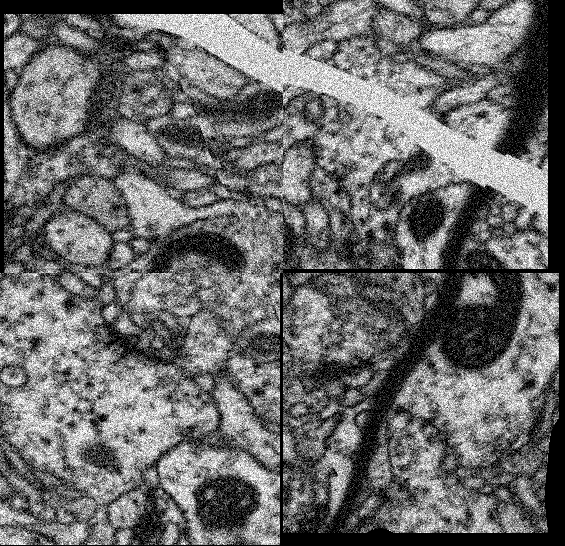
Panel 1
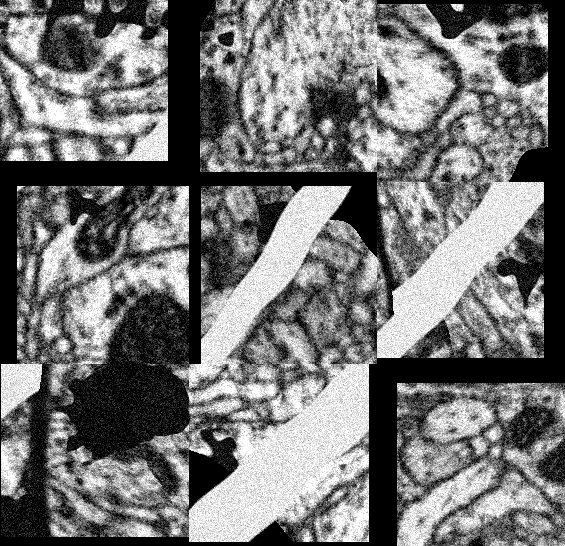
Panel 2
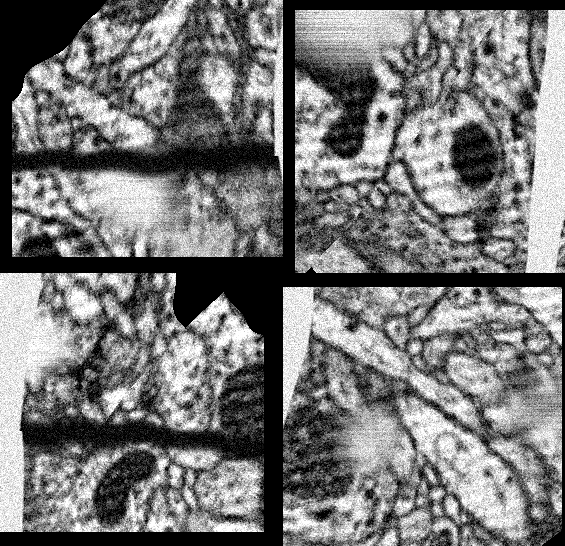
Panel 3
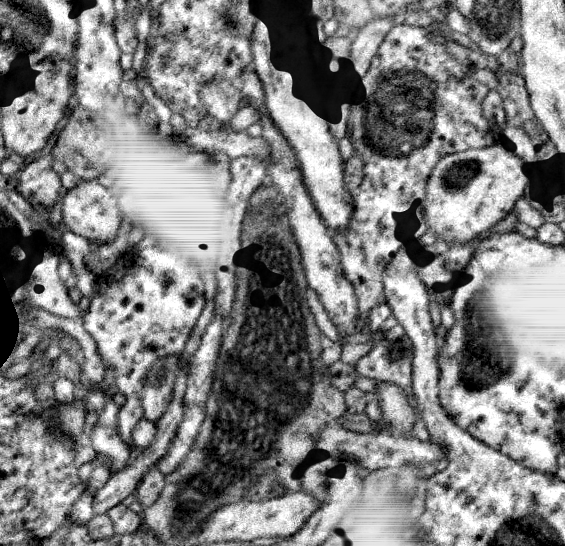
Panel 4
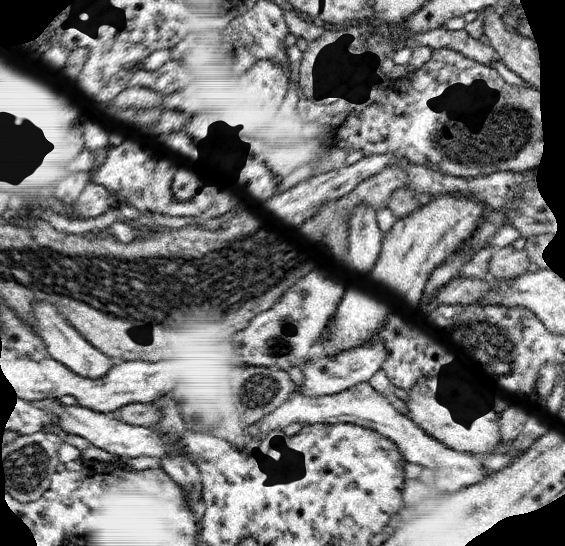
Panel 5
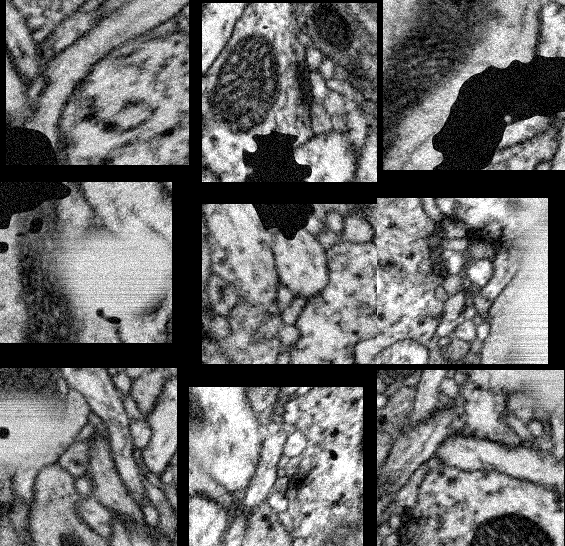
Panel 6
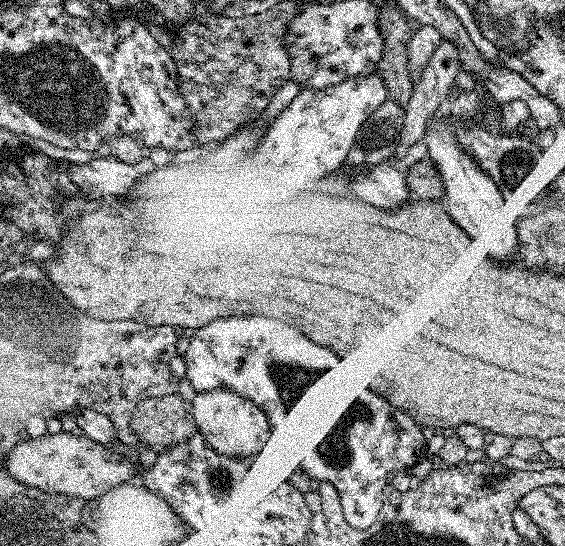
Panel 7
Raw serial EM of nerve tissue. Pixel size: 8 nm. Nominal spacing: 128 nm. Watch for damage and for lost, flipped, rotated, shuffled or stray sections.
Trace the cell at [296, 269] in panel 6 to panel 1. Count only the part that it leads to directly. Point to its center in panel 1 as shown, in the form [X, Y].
[76, 238]

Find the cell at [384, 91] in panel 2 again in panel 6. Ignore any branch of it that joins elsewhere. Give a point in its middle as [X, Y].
[320, 172]

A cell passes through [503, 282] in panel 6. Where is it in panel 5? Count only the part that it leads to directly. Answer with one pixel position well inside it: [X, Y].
[93, 201]

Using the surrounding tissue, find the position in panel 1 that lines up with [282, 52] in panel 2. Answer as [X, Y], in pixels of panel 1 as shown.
[26, 365]

